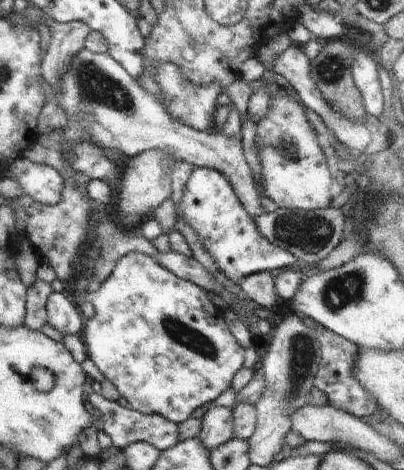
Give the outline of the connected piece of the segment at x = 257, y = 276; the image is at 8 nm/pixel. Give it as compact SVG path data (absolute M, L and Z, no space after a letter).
M258 272L247 275L238 283L244 295L258 307L272 307L276 305L277 293L274 285L274 274L271 272Z

